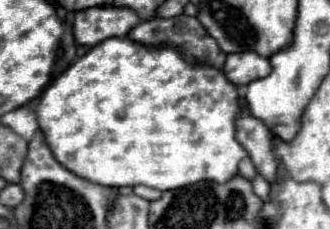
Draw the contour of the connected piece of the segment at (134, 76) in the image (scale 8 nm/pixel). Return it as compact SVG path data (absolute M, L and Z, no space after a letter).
M109 38L91 48L85 56L81 56L75 64L71 64L63 74L59 74L41 94L39 106L37 106L37 120L39 128L45 134L45 140L49 142L49 148L53 150L53 156L57 162L61 162L67 170L73 174L87 178L95 184L109 186L109 188L121 188L121 186L149 186L157 188L161 192L175 190L181 186L189 186L193 182L227 182L231 176L239 174L239 162L247 156L247 150L237 142L235 134L235 118L241 114L241 94L235 84L231 84L225 74L213 66L205 64L191 64L187 62L181 52L173 46L145 46L139 42L133 42L131 38Z

